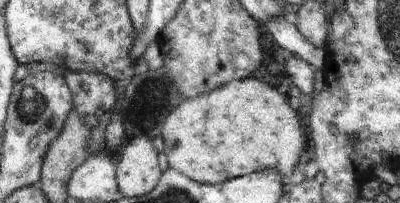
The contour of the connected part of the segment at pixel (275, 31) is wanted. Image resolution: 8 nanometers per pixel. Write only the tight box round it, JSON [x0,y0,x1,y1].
[265,16,325,69]

